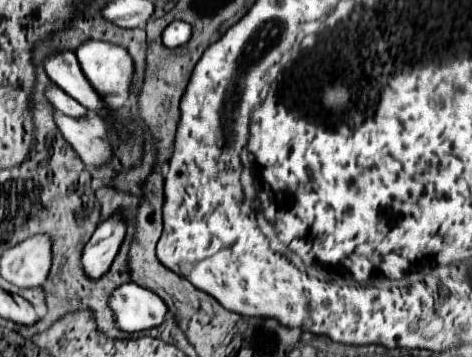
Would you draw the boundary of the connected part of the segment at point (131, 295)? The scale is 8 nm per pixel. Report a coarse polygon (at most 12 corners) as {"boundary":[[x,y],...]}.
{"boundary":[[133,282],[109,300],[125,332],[163,324],[169,308]]}

